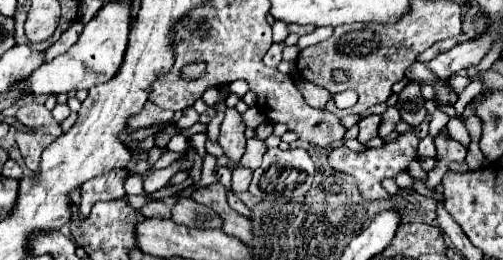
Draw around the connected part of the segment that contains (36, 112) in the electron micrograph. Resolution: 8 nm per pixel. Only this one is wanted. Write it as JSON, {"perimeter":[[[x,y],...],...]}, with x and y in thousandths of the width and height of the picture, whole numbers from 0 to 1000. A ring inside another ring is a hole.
{"perimeter":[[[48,404],[36,419],[32,458],[64,488],[60,512],[36,504],[32,542],[52,642],[60,658],[76,658],[80,588],[119,519],[119,481],[107,465],[107,450],[87,404]]]}

